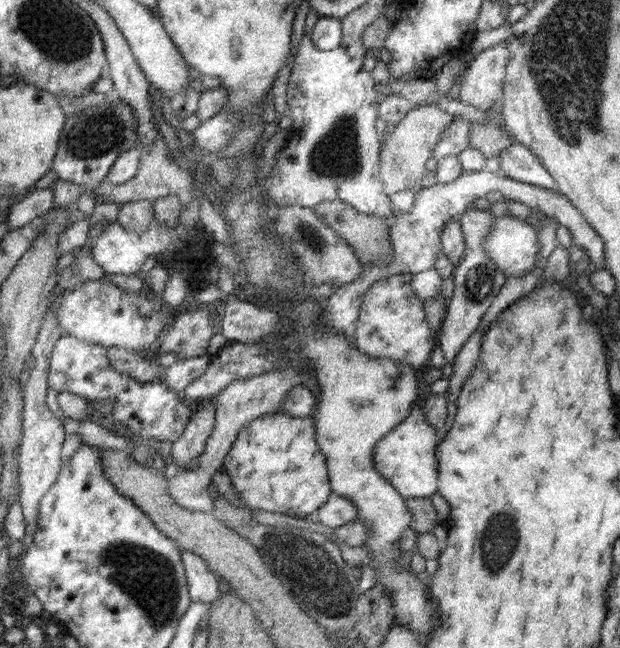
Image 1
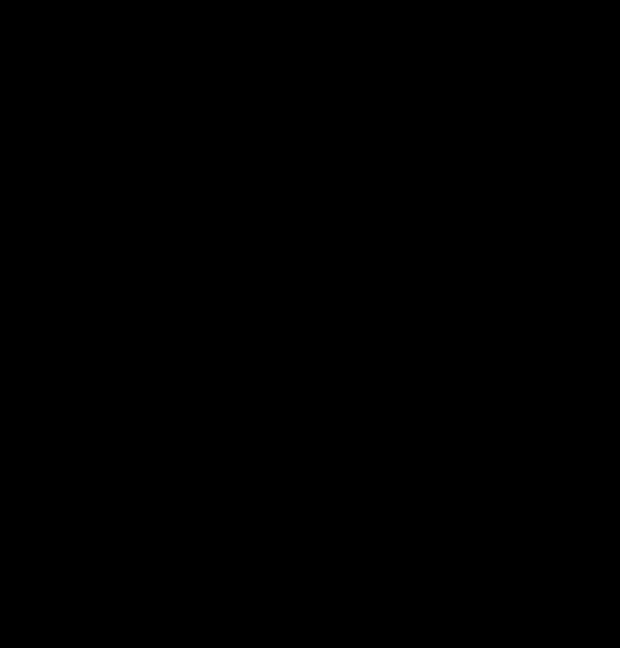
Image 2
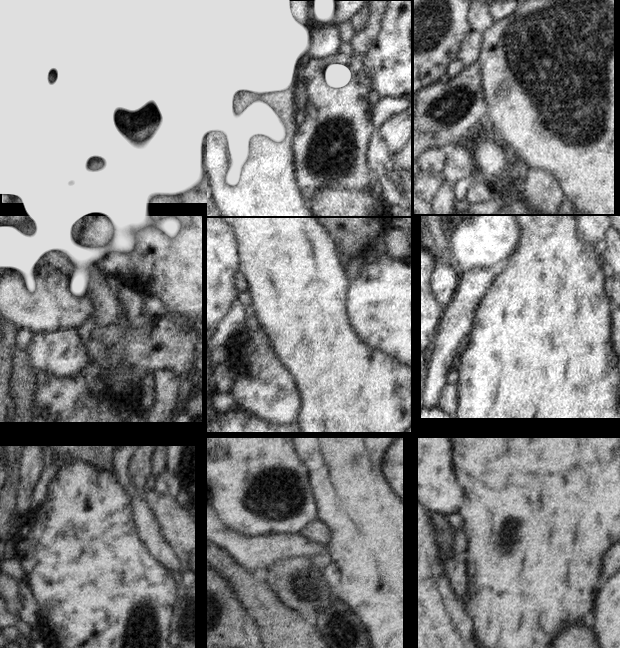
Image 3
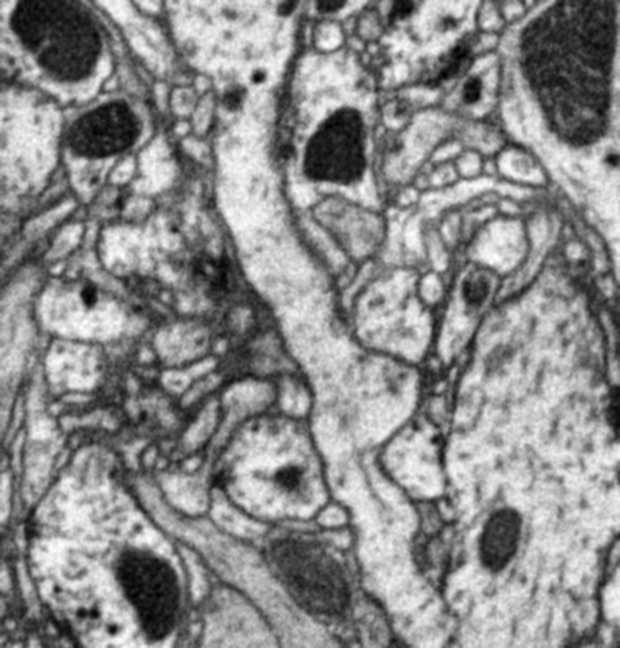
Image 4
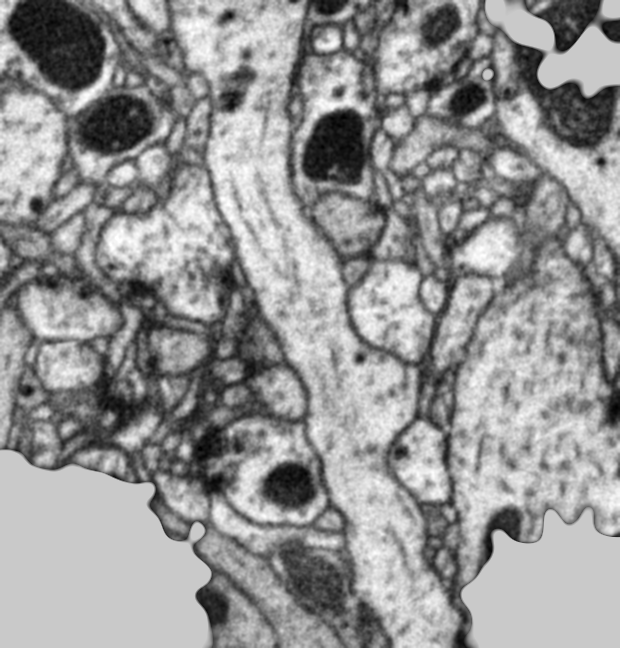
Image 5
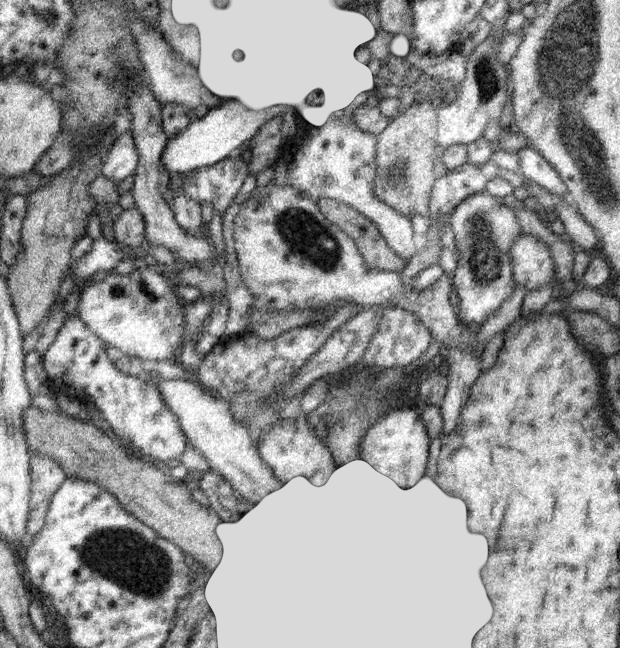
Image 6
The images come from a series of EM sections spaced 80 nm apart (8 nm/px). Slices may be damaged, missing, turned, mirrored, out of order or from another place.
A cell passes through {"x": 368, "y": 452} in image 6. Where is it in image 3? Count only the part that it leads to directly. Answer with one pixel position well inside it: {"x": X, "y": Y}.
{"x": 426, "y": 463}

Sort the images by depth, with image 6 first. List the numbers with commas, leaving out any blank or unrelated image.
6, 1, 4, 5, 3

